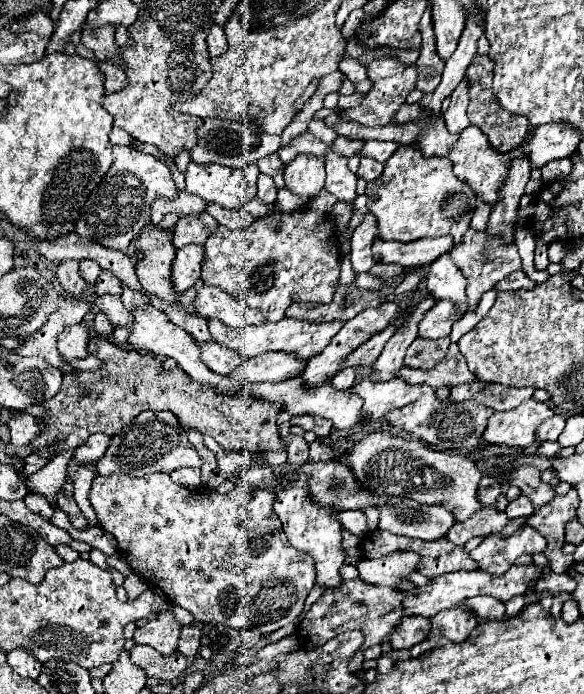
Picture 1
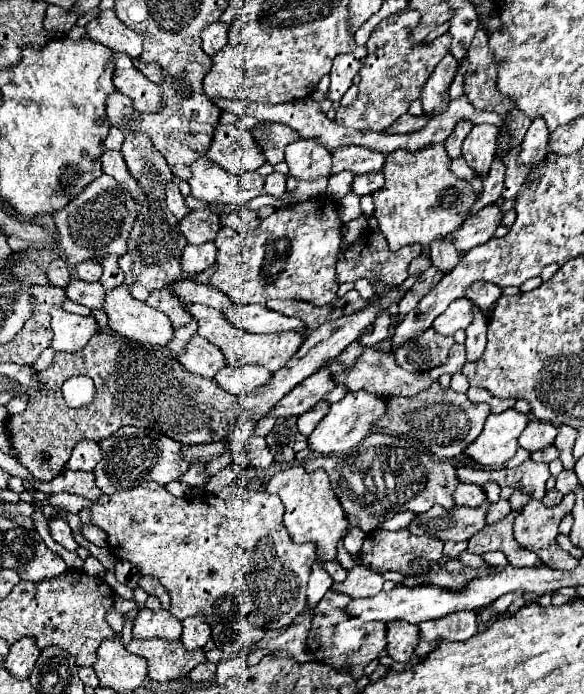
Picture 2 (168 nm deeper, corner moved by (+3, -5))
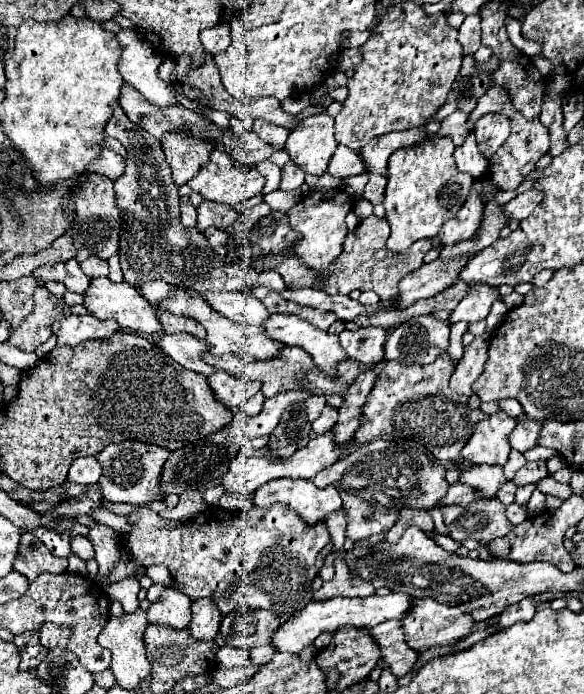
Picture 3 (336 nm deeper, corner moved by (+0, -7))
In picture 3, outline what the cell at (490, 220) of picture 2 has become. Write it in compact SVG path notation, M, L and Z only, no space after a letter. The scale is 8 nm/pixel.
M526 190L526 192L518 194L516 198L512 198L510 202L506 202L502 206L502 212L504 212L506 220L524 220L526 216L532 214L532 210L542 200L542 196L544 194L538 192L538 190Z

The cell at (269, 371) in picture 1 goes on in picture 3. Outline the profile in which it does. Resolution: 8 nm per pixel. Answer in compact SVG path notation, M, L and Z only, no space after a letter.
M218 370L216 374L208 376L208 384L214 390L216 398L226 404L228 408L240 408L244 402L248 402L256 392L260 392L262 382L242 382L236 376L230 376L224 370Z

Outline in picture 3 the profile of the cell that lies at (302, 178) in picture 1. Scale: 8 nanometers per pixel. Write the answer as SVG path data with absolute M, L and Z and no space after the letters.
M316 114L302 120L302 124L290 132L284 150L306 174L324 174L336 146L334 118L328 114Z

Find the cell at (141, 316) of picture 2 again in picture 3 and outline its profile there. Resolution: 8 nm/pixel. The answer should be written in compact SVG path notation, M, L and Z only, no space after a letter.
M94 278L90 282L88 292L84 294L84 306L88 308L90 314L94 314L100 320L108 320L108 318L116 320L122 330L132 330L140 334L160 334L162 332L162 324L156 316L156 308L138 292L136 286L130 286L126 282L114 284L108 278Z

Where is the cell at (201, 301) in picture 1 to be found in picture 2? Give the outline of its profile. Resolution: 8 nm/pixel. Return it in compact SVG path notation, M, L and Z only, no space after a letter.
M249 304L243 308L231 308L223 312L235 326L257 332L257 334L271 334L271 332L283 332L283 330L295 330L299 334L305 334L307 328L301 318L289 318L279 312L269 310L261 304Z

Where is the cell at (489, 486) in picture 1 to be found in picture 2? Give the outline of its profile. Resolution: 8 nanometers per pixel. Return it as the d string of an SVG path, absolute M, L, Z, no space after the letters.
M459 484L459 486L455 488L453 500L455 500L457 506L475 508L475 506L481 506L481 504L483 504L485 492L483 492L477 484Z

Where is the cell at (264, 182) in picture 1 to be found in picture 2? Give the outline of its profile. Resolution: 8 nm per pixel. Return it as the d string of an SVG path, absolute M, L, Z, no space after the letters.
M271 172L265 178L265 192L271 196L281 198L285 194L285 182L287 182L287 174L279 174L279 172Z

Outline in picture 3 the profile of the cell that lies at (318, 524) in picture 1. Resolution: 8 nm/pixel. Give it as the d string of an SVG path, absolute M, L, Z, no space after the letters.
M278 478L262 484L252 504L266 507L275 502L284 502L288 508L298 512L306 524L318 524L318 520L326 520L330 512L340 510L342 500L336 488L318 488L310 480L294 480L294 478Z

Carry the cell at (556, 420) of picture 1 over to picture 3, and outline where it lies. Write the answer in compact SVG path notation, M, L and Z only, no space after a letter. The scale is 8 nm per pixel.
M522 418L518 422L518 426L514 428L514 432L510 434L510 446L518 452L526 452L532 450L534 446L538 446L538 436L540 436L540 428L542 424L538 420L530 420L530 418Z

